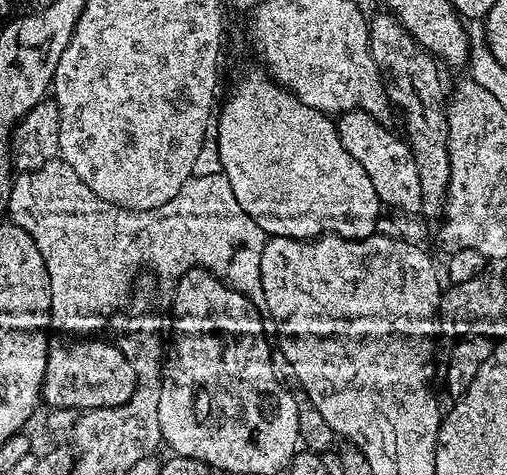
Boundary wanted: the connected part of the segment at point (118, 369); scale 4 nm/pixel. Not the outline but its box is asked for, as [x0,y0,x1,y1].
[42,339,136,411]

